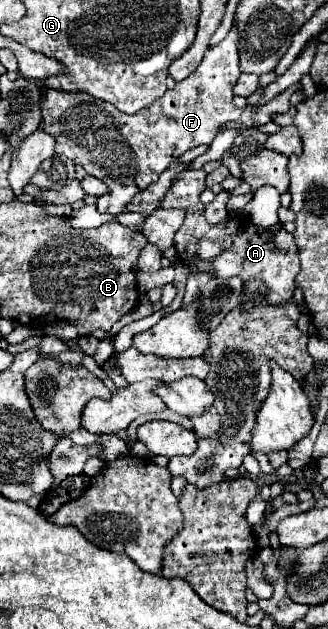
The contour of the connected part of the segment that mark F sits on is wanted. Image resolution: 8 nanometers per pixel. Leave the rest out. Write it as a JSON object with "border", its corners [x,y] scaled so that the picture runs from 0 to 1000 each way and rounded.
{"border":[[[713,35],[695,57],[665,73],[628,79],[610,105],[573,124],[402,184],[372,181],[329,162],[287,159],[256,146],[134,146],[122,162],[122,203],[165,216],[171,245],[207,248],[226,261],[250,264],[274,280],[305,283],[329,296],[329,308],[305,312],[293,324],[305,337],[348,343],[378,337],[384,324],[445,296],[476,289],[555,242],[610,229],[646,229],[683,194],[732,188],[738,175],[707,165],[707,143],[738,118],[726,99],[726,60],[726,38]]]}

